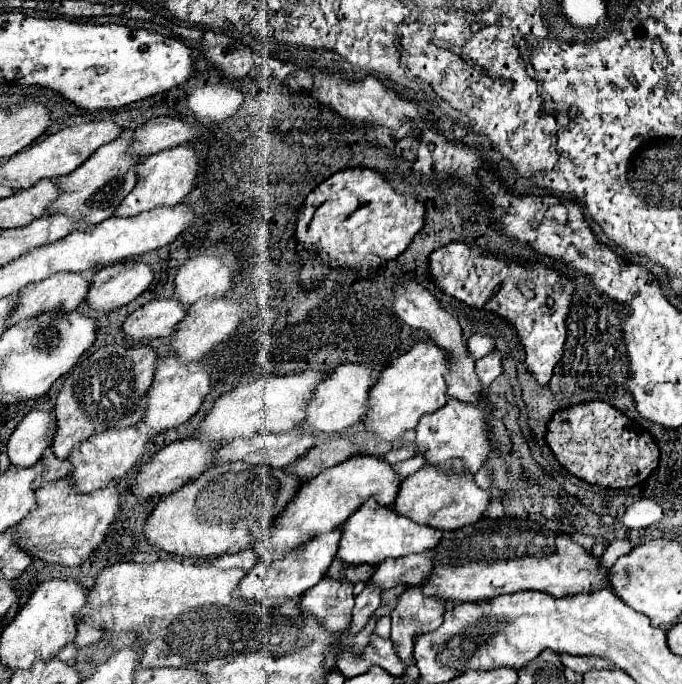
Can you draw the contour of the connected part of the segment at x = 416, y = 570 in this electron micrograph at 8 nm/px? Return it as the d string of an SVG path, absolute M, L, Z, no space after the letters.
M430 551L408 555L402 559L386 559L376 565L372 577L368 583L380 587L382 591L388 591L396 587L398 583L402 585L418 585L428 577L430 571Z

